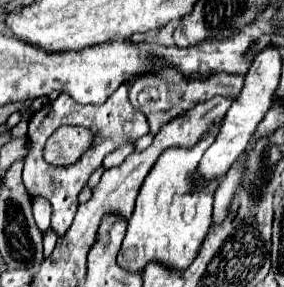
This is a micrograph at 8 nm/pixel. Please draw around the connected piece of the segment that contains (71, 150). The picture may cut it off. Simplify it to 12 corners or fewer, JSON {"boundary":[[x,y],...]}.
{"boundary":[[59,127],[45,143],[43,157],[67,167],[93,145],[87,127]]}

